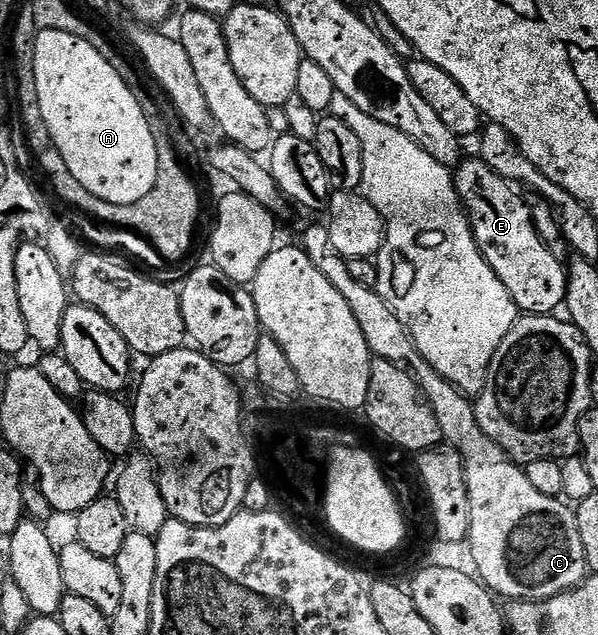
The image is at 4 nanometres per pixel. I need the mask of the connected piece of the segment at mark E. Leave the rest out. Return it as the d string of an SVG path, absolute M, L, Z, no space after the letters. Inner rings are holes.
M482 161L464 162L462 170L457 170L456 182L460 196L472 212L474 237L485 253L488 263L508 287L519 310L526 315L546 315L557 310L554 308L561 306L568 296L568 269L565 264L562 266L562 261L554 254L553 247L538 234L534 213L530 210L529 203L522 198L521 191L514 186L517 184L497 168L489 169Z

